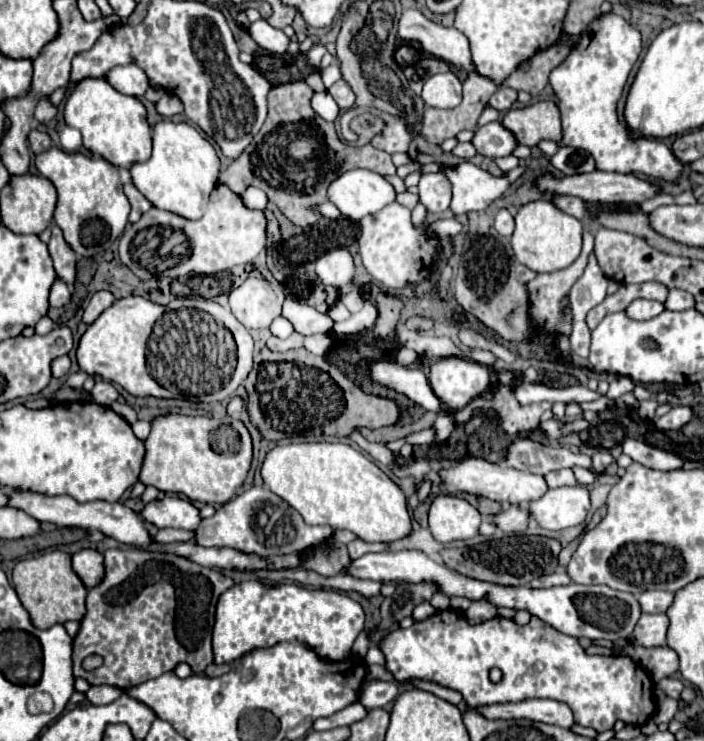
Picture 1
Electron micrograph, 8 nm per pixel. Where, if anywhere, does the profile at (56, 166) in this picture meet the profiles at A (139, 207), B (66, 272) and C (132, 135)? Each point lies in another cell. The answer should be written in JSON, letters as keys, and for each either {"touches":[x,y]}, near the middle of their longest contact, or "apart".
{"A":{"touches":[128,202]},"B":{"touches":[64,239]},"C":{"touches":[102,158]}}

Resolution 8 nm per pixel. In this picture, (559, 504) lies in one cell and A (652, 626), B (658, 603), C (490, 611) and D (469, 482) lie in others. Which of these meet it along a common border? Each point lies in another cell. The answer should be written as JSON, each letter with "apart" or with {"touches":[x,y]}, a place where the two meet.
{"A":"apart","B":"apart","C":"apart","D":{"touches":[538,497]}}

